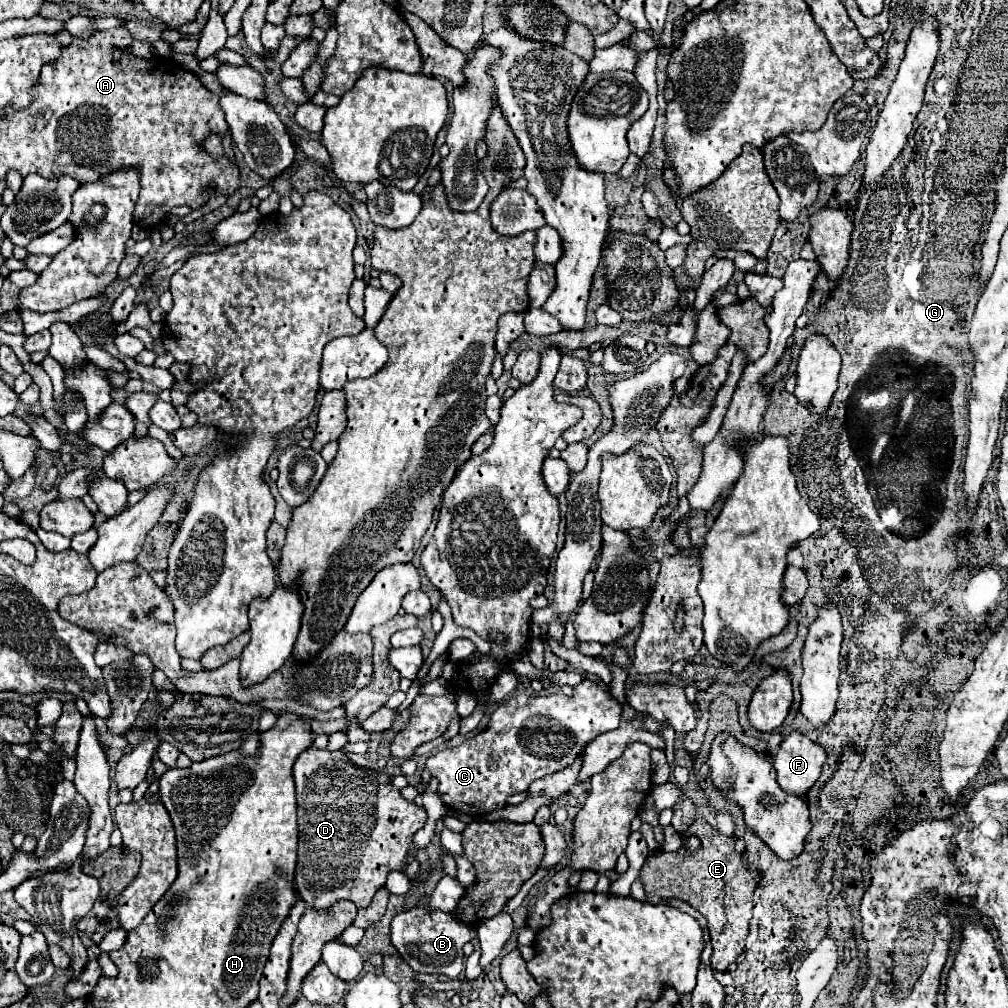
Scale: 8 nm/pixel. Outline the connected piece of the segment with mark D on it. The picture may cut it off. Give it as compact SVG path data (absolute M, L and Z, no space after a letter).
M307 748L293 766L299 806L299 852L295 868L295 888L307 906L327 910L339 900L351 900L357 908L367 908L389 872L405 870L407 856L415 856L413 834L425 826L427 814L415 802L405 800L385 772L355 766L345 752Z

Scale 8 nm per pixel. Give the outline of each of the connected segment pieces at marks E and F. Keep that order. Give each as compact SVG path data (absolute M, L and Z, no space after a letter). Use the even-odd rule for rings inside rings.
M699 816L683 834L683 844L677 852L661 852L651 856L649 862L645 862L643 870L641 870L641 882L645 886L647 892L647 902L649 904L661 904L661 900L667 900L671 896L675 896L677 900L687 902L689 906L693 906L697 912L701 912L707 918L707 928L709 928L709 938L711 938L711 946L713 952L711 955L711 967L713 970L725 972L729 968L729 964L733 964L737 960L739 954L745 952L745 938L749 934L749 920L753 918L753 892L757 886L757 872L747 868L743 854L735 852L735 838L733 836L723 836L719 830L711 828L703 816ZM689 836L699 838L701 846L697 852L687 852L685 842Z
M791 732L773 756L779 786L793 794L805 796L821 776L821 766L827 760L825 750L799 732Z

